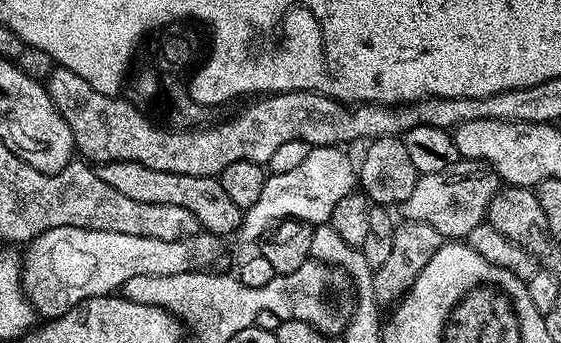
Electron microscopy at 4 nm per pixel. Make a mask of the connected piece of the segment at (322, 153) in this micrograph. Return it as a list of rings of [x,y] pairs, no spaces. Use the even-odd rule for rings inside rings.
[[[311,147],[308,158],[284,174],[267,175],[264,191],[257,202],[245,209],[242,218],[240,236],[246,240],[261,241],[275,227],[276,222],[283,220],[304,220],[315,226],[329,221],[336,202],[356,188],[356,164],[345,156],[341,147]]]

